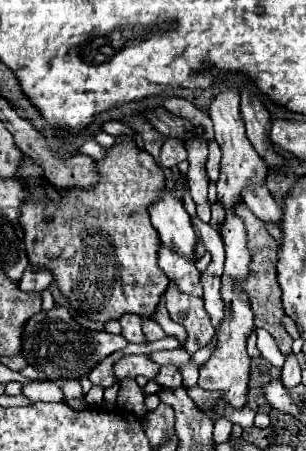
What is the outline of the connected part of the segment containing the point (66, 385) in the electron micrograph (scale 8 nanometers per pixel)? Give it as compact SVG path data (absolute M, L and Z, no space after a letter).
M65 380L65 382L61 384L61 388L63 388L67 400L69 400L69 398L83 398L83 392L81 392L81 384L79 384L79 380Z

